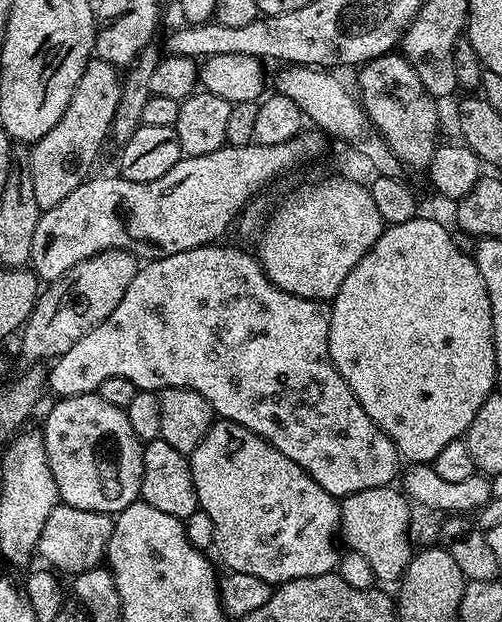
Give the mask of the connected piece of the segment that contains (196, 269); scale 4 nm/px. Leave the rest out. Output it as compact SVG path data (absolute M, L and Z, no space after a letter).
M218 242L205 244L196 250L184 250L180 254L172 254L159 260L143 263L138 269L136 278L132 278L132 286L128 286L124 298L120 298L120 306L116 306L116 310L112 310L112 314L104 318L100 326L88 330L88 334L84 334L84 338L80 338L80 342L76 342L72 350L68 350L63 356L53 361L48 372L49 391L54 391L53 395L58 398L79 396L85 392L97 393L100 382L104 382L104 378L120 378L121 376L128 378L128 382L132 382L144 392L159 393L163 388L191 388L196 390L196 394L204 394L204 398L208 398L208 402L221 419L236 422L252 430L272 446L276 446L280 454L292 458L292 462L301 466L318 485L336 498L356 494L360 490L393 485L400 472L398 448L390 441L390 436L384 434L384 430L380 430L380 426L376 426L376 422L372 422L368 414L364 414L364 406L360 406L356 394L352 394L348 382L344 382L344 378L330 361L330 347L328 346L330 314L327 305L280 290L267 278L265 272L262 271L262 265L251 253L249 256L248 253L240 252L236 248L221 248L222 246Z

